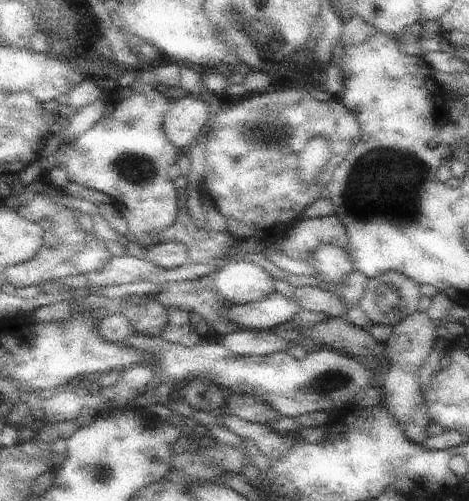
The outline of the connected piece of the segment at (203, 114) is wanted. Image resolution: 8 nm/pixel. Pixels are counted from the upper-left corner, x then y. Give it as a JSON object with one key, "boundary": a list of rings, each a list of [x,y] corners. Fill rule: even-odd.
{"boundary":[[[185,94],[165,112],[164,130],[169,141],[185,153],[212,118],[213,111],[205,95]]]}

